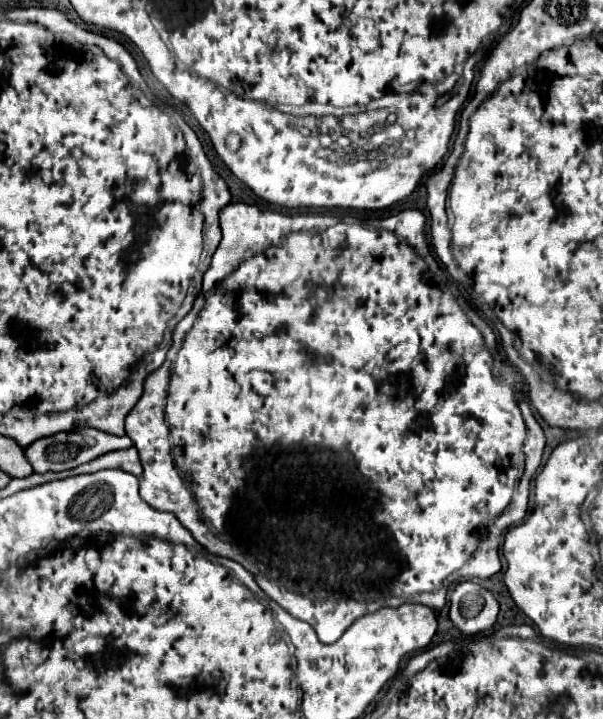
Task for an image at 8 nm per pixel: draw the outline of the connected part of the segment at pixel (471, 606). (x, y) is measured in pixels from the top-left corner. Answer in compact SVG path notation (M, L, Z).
M461 582L449 598L449 618L463 634L477 634L497 620L499 604L495 596L473 582Z

